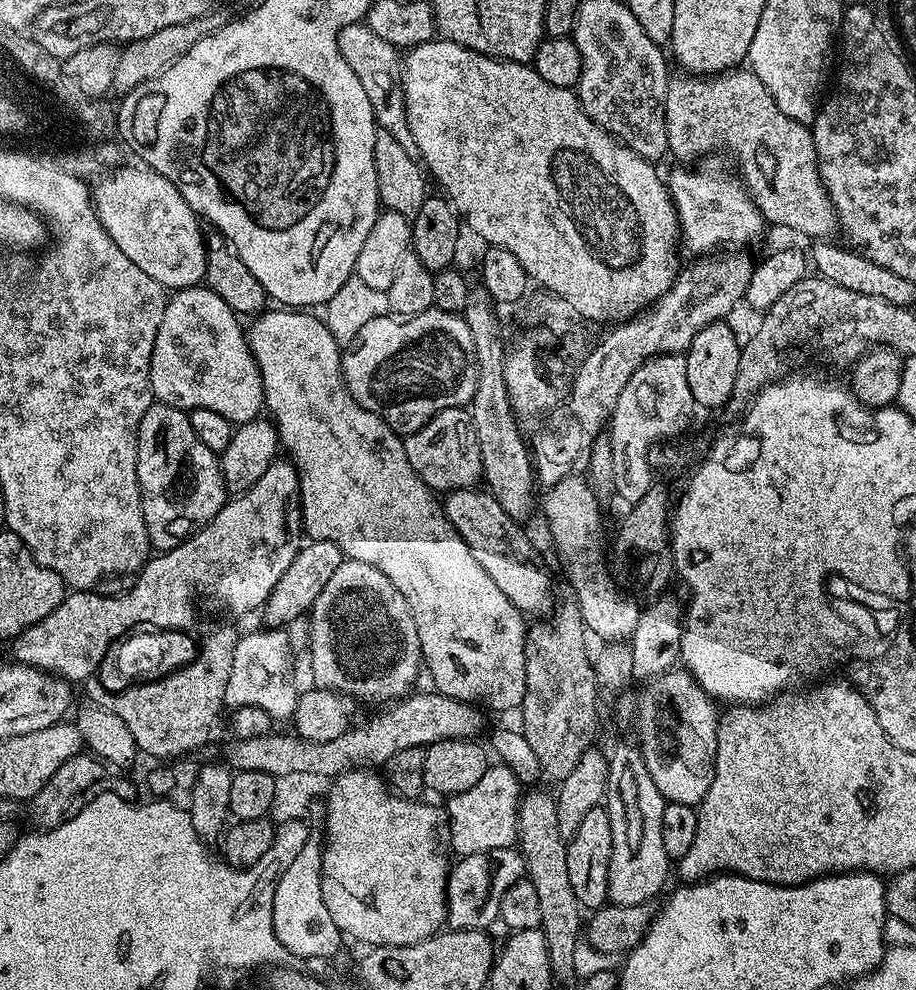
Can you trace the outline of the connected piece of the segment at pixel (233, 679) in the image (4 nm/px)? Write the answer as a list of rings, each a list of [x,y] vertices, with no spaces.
[[[264,630],[268,632],[244,632],[241,635],[238,646],[234,650],[234,666],[230,666],[230,682],[226,682],[226,694],[224,695],[225,705],[235,710],[242,706],[254,706],[261,708],[264,712],[274,717],[277,721],[295,717],[296,697],[298,688],[292,685],[291,670],[292,648],[288,645],[287,631]]]

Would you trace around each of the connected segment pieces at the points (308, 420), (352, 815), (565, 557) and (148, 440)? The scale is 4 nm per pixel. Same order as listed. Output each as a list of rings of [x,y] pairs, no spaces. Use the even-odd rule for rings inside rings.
[[[268,310],[263,314],[257,315],[251,321],[251,324],[253,323],[252,328],[250,324],[246,335],[248,345],[252,351],[252,357],[256,360],[256,365],[262,378],[264,408],[267,411],[272,411],[270,419],[276,425],[276,435],[280,438],[280,448],[283,451],[288,451],[286,453],[287,459],[295,466],[296,473],[300,479],[299,506],[303,535],[308,540],[329,540],[334,542],[343,550],[347,559],[366,562],[370,566],[382,570],[382,574],[386,574],[386,578],[390,578],[390,582],[394,582],[394,590],[398,590],[398,594],[402,594],[402,598],[406,598],[406,606],[410,606],[410,614],[414,618],[414,626],[418,630],[422,664],[426,669],[427,675],[428,672],[432,675],[431,687],[435,691],[441,692],[444,696],[449,696],[455,700],[462,700],[465,704],[483,706],[485,709],[519,709],[524,703],[524,695],[526,694],[526,654],[524,653],[524,638],[526,635],[526,623],[524,624],[524,620],[526,620],[525,613],[519,612],[508,601],[506,594],[502,594],[502,590],[498,590],[498,585],[491,580],[490,574],[486,574],[486,570],[482,570],[482,565],[478,563],[478,558],[474,558],[474,554],[470,554],[470,546],[466,546],[466,542],[458,534],[458,530],[454,530],[452,523],[445,518],[441,501],[434,495],[433,489],[429,488],[426,482],[422,482],[422,478],[416,473],[414,466],[410,466],[410,462],[406,458],[406,450],[404,449],[401,433],[393,430],[378,412],[371,412],[363,408],[349,394],[348,389],[344,387],[343,376],[340,373],[342,348],[341,345],[336,343],[334,334],[330,334],[328,325],[324,323],[319,315],[313,314],[308,310],[276,311],[280,312]]]
[[[356,766],[336,776],[327,791],[326,802],[328,802],[328,809],[324,812],[320,877],[322,878],[322,902],[326,902],[326,910],[330,910],[330,918],[334,922],[334,926],[338,926],[338,930],[345,937],[353,936],[354,939],[361,940],[366,944],[365,946],[375,947],[410,946],[411,943],[422,942],[440,932],[448,919],[448,874],[450,871],[449,853],[442,843],[441,809],[439,812],[432,804],[420,804],[419,799],[408,800],[405,796],[397,796],[388,787],[385,777],[379,771],[368,766]]]
[[[583,475],[567,476],[557,484],[551,485],[544,496],[544,520],[548,523],[548,532],[552,535],[552,544],[560,551],[560,564],[564,567],[564,576],[576,591],[575,603],[580,610],[580,617],[585,629],[604,640],[618,639],[627,641],[634,634],[634,626],[638,626],[641,605],[635,604],[630,597],[620,597],[616,584],[612,581],[612,572],[608,569],[608,560],[604,557],[604,540],[600,537],[600,527],[604,520],[600,517],[600,504],[596,501],[597,489]]]
[[[152,403],[140,423],[138,446],[138,486],[142,502],[142,518],[146,526],[148,543],[153,549],[167,550],[178,546],[193,532],[200,531],[208,521],[213,520],[226,503],[224,479],[220,473],[217,453],[206,450],[206,445],[194,434],[188,412],[175,404]]]

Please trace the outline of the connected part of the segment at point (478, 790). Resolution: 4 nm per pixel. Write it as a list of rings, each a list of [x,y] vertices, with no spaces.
[[[493,763],[478,778],[478,783],[470,786],[470,790],[462,790],[462,794],[447,797],[446,808],[446,840],[451,851],[457,857],[478,854],[482,850],[498,850],[510,848],[517,843],[518,810],[522,785],[516,775],[502,763]]]

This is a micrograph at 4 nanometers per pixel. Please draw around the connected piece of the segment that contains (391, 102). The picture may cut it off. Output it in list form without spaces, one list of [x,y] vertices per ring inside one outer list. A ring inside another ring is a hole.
[[[364,22],[346,26],[338,34],[336,41],[338,50],[342,50],[342,58],[346,58],[347,64],[350,66],[350,70],[354,70],[358,82],[362,82],[362,86],[366,90],[366,98],[370,98],[377,129],[394,134],[394,139],[404,147],[406,154],[416,156],[414,133],[410,130],[410,122],[406,118],[402,60],[397,49],[393,48],[390,42],[378,38],[378,34],[374,34]]]

